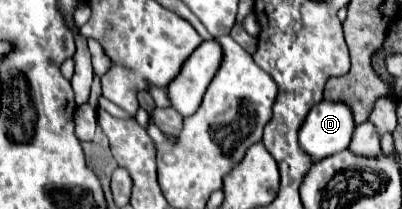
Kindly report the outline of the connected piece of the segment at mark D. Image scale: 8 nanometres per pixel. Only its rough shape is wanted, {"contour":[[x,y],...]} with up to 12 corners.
{"contour":[[315,104],[299,130],[317,162],[353,138],[351,106]]}

